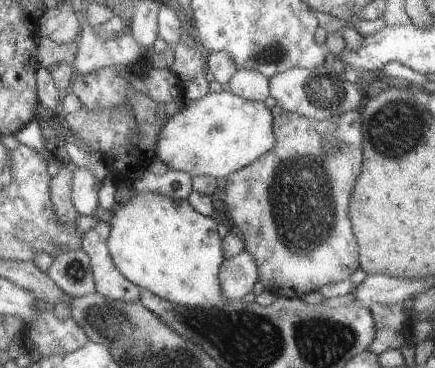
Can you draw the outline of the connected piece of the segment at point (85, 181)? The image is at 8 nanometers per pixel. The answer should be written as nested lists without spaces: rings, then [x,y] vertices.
[[[74,169],[72,201],[81,216],[94,216],[100,207],[101,187],[102,181],[99,181],[93,173],[87,169]]]

